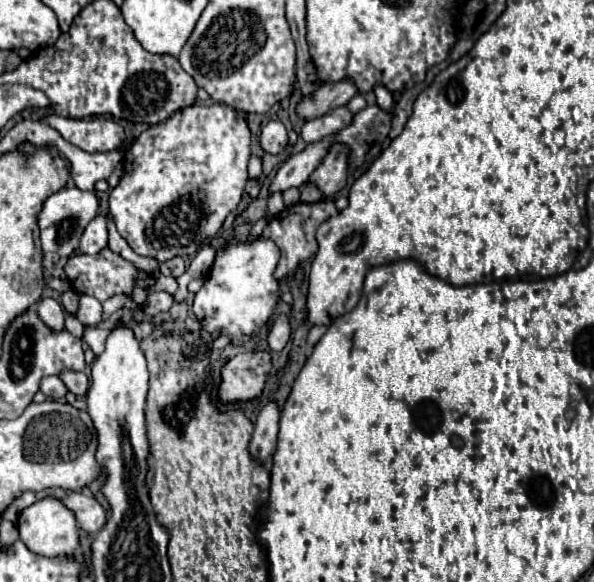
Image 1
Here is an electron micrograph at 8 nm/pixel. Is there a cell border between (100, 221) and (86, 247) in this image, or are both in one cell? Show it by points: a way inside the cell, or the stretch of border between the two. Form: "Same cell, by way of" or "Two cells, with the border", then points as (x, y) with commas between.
Same cell, by way of (89, 230)

